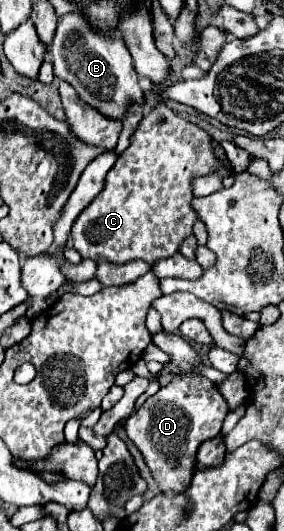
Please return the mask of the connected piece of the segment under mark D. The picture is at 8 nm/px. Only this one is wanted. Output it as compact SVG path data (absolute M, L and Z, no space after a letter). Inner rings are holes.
M188 374L188 378L172 378L126 420L126 436L140 450L162 494L184 494L188 490L196 472L196 452L204 440L220 434L226 412L228 404L218 388L206 378Z

